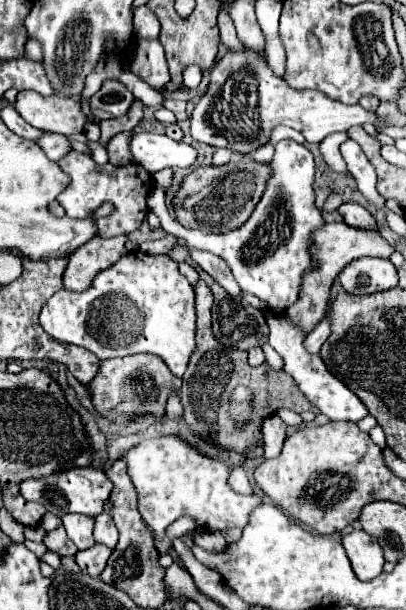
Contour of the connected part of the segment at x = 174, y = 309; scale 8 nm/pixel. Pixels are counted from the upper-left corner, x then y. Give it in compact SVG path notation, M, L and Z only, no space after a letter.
M134 250L112 268L100 272L92 286L84 292L60 290L56 292L40 312L42 328L58 342L76 344L94 352L100 360L130 356L140 352L150 352L162 358L174 376L182 378L188 366L188 358L194 352L194 332L196 332L196 308L194 308L194 290L188 280L178 272L178 264L166 256L150 256L140 250Z

